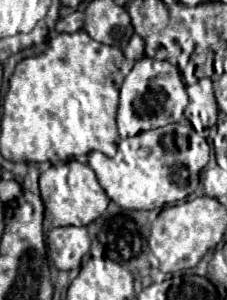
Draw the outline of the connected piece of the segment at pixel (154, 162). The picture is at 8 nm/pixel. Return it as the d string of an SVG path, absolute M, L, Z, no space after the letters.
M188 122L168 124L156 130L140 132L120 142L116 156L92 152L88 164L96 172L100 186L112 202L128 210L154 210L184 200L198 188L200 170L208 164L210 146Z

